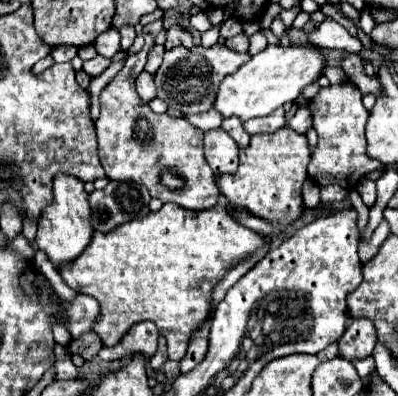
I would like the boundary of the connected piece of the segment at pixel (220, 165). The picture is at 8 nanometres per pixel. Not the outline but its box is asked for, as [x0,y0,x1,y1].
[205,128,239,176]

